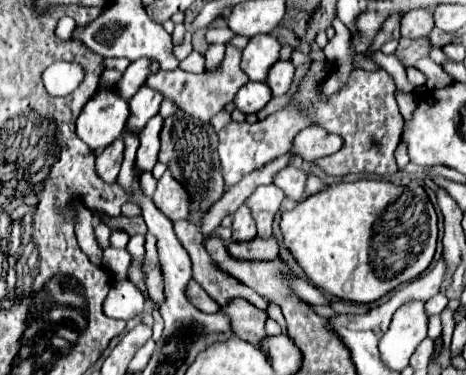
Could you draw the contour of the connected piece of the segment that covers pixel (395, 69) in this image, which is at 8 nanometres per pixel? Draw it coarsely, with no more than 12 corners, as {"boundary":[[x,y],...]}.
{"boundary":[[378,51],[371,59],[394,76],[400,90],[412,92],[414,86],[406,82],[406,70],[394,54]]}

